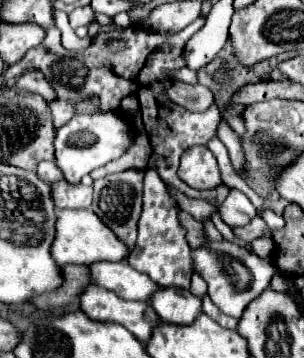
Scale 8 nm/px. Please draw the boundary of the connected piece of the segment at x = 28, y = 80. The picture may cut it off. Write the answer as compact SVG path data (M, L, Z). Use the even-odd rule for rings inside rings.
M28 71L28 73L24 73L24 75L18 79L16 85L22 87L22 89L26 89L26 91L32 89L34 93L40 93L48 103L56 99L56 93L52 91L50 83L48 83L48 81L44 79L44 75L38 73L38 71Z

